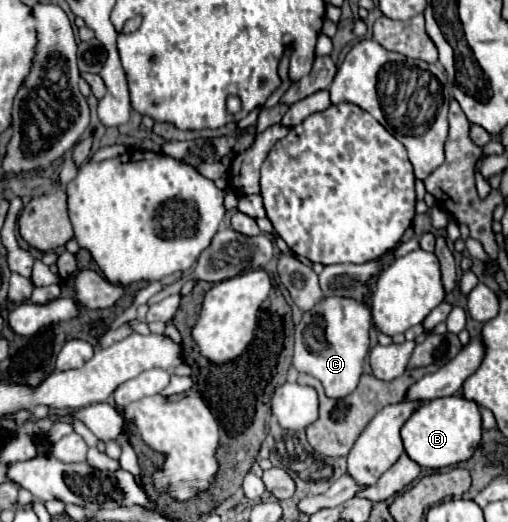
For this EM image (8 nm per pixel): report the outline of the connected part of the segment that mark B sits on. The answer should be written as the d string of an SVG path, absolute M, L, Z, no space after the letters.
M446 396L436 398L420 406L410 420L402 426L402 442L406 454L422 468L440 470L448 466L456 466L460 462L470 460L476 446L480 444L482 424L478 404L464 400L462 396Z

